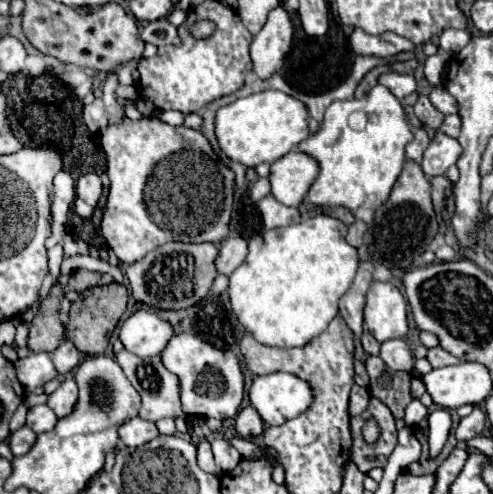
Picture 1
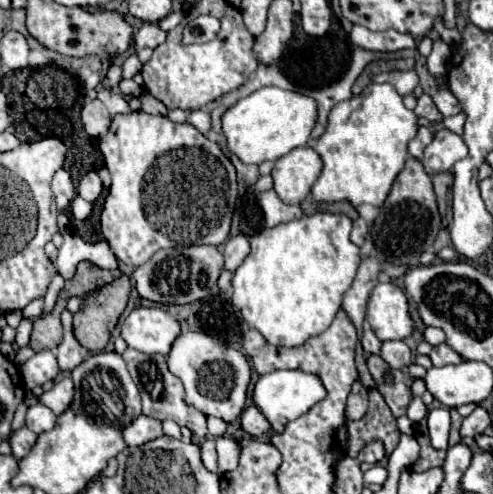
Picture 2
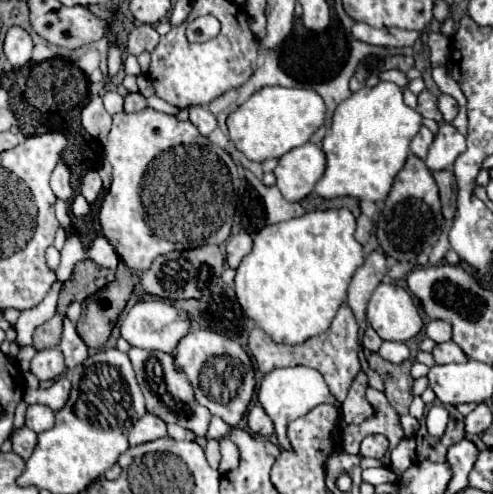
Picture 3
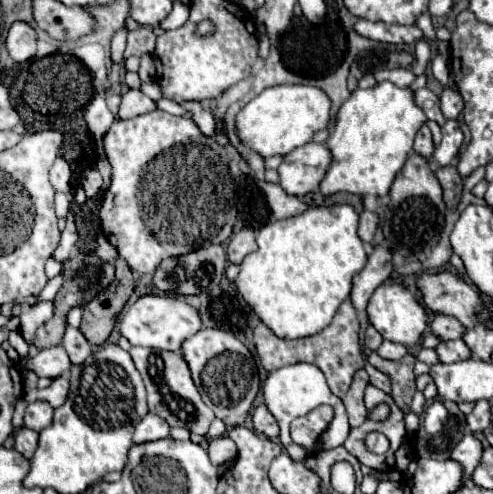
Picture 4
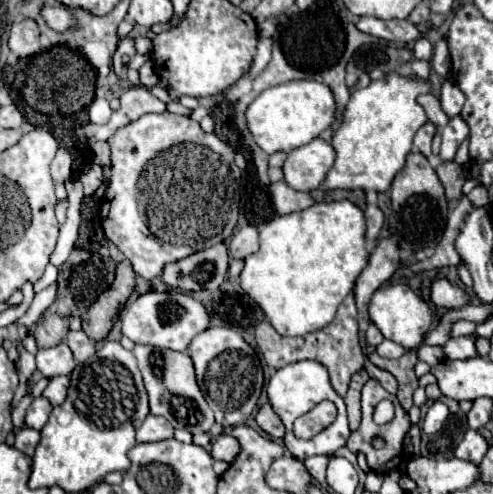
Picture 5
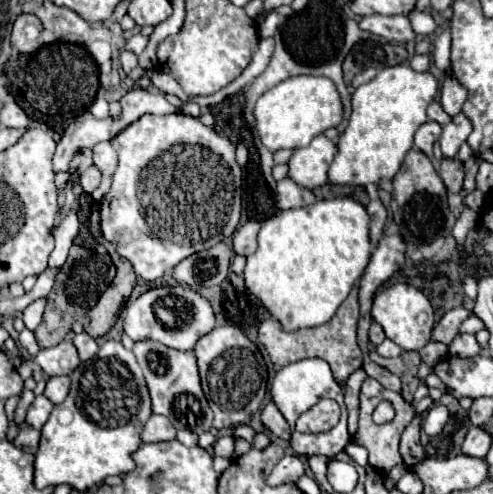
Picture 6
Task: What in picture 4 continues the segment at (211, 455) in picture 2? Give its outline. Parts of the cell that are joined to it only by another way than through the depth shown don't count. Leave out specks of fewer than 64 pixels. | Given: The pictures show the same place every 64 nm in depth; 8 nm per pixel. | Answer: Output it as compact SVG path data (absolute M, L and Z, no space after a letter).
M222 436L222 438L214 438L210 440L208 444L208 456L210 456L210 462L214 466L220 466L224 464L228 458L232 458L236 454L236 444L232 444L232 440L228 436Z

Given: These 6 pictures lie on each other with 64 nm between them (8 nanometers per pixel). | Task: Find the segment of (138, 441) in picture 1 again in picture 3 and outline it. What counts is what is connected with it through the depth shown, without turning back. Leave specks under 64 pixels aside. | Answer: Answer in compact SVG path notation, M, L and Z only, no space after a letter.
M144 414L128 432L128 442L130 446L138 446L150 440L158 440L166 436L166 422L152 416L152 414Z

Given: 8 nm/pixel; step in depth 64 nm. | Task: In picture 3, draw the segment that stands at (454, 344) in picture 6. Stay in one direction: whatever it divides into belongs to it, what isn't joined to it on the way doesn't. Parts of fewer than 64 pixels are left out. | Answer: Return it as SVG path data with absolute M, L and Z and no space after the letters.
M454 342L436 344L432 350L432 356L434 356L436 364L450 364L450 362L466 362L468 360L464 356L464 352Z

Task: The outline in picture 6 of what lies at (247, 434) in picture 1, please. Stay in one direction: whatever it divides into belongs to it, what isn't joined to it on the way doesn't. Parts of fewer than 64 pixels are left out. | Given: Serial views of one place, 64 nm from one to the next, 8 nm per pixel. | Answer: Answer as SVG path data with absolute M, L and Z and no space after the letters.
M268 402L264 408L262 408L262 414L260 414L260 420L262 424L278 438L282 440L290 440L290 428L284 420L284 416L280 414L280 410L276 408L274 402Z

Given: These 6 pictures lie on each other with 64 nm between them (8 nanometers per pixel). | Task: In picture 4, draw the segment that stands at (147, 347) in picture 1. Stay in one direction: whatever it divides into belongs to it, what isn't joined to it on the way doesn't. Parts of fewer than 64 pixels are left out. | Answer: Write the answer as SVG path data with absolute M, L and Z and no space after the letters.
M164 294L164 296L142 296L138 302L122 316L120 332L132 346L148 346L148 348L162 348L162 350L180 350L180 344L200 330L200 316L198 310L188 306L186 302L178 300L178 296Z

